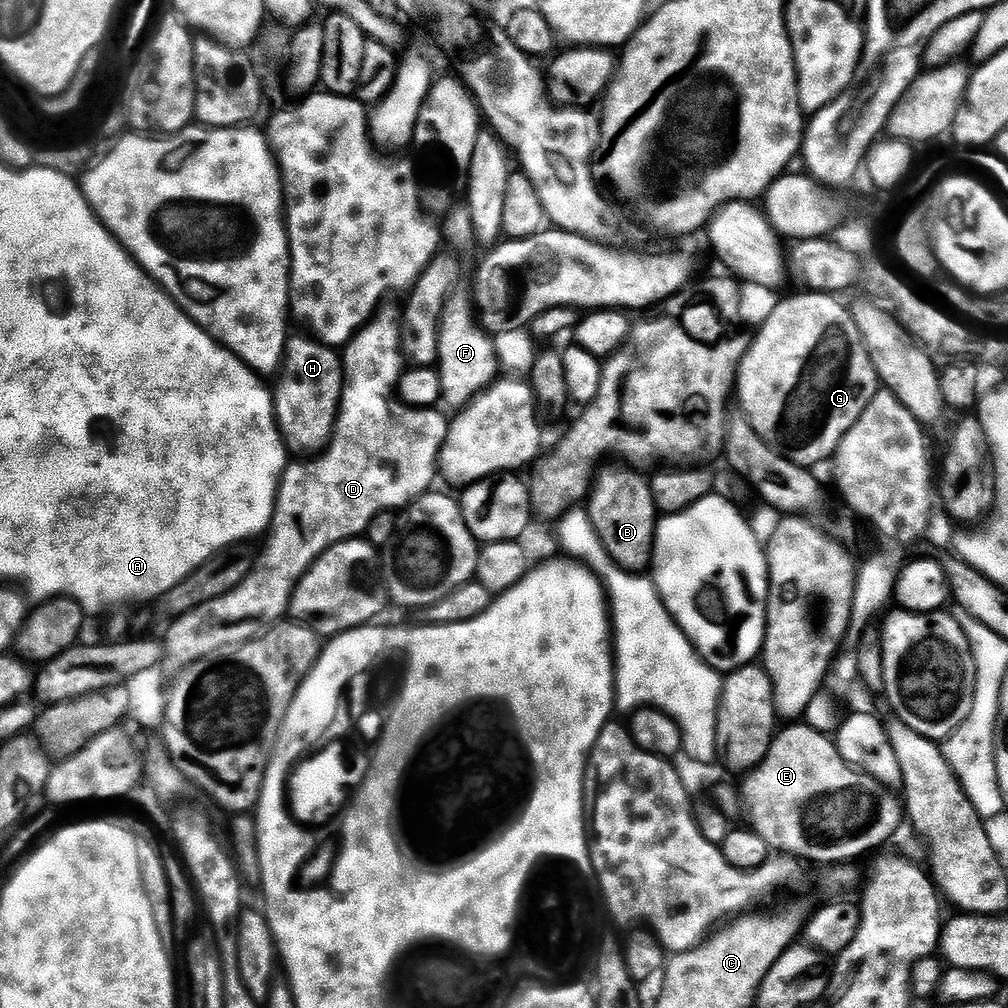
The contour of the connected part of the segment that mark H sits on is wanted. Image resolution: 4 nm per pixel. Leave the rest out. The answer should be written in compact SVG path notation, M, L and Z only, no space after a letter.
M289 335L282 365L285 380L274 388L276 423L280 426L280 435L293 453L300 452L296 454L315 453L332 439L336 414L343 397L344 362L341 353L315 335L307 335Z

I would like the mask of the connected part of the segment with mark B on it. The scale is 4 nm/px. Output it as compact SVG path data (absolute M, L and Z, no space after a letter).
M604 468L597 471L586 511L602 546L620 568L639 573L652 563L652 551L656 545L658 509L652 497L652 485L643 480L632 468Z

